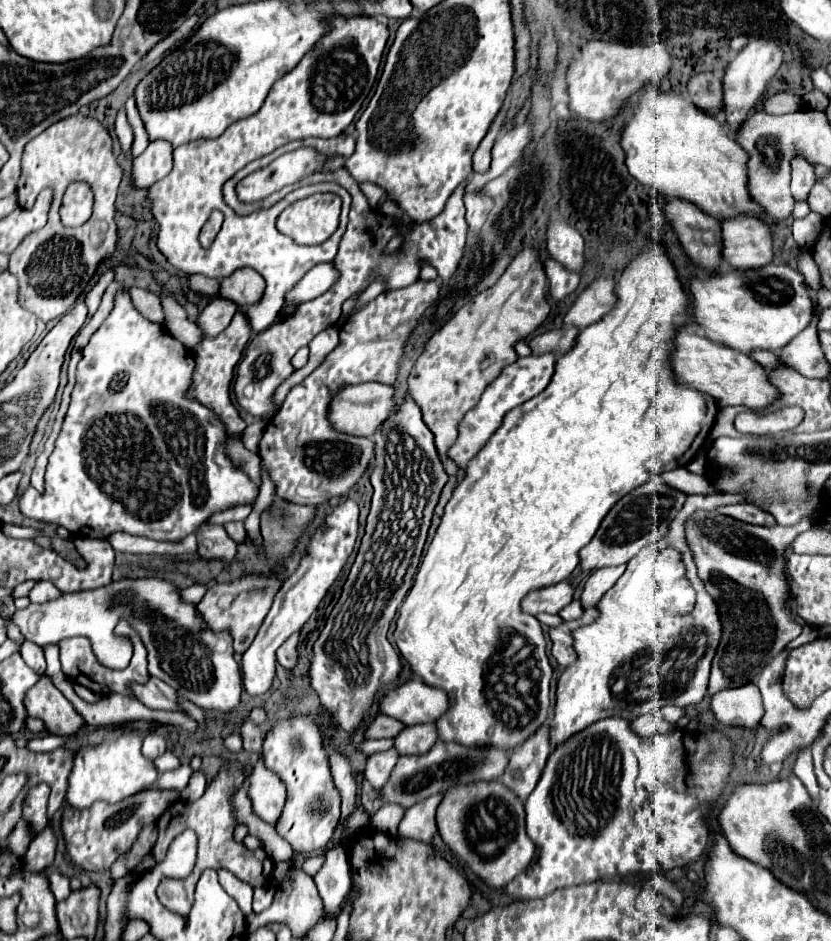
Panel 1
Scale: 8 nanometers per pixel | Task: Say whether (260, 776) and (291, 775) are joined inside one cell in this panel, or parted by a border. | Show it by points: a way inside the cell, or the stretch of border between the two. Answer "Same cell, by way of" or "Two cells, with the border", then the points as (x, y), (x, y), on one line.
Two cells, with the border (261, 757), (263, 757), (265, 765), (282, 779), (287, 788), (285, 806), (279, 815), (278, 821), (273, 825)

